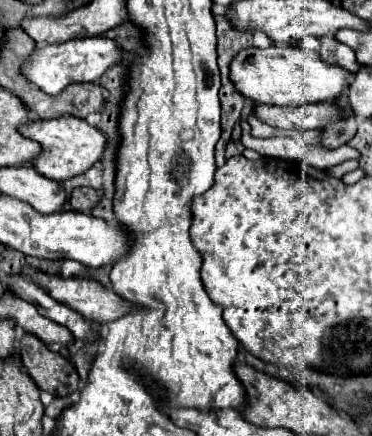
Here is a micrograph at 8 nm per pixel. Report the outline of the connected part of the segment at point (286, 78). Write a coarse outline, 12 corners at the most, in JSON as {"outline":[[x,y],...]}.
{"outline":[[302,46],[246,48],[230,64],[256,104],[334,102],[352,72]]}

